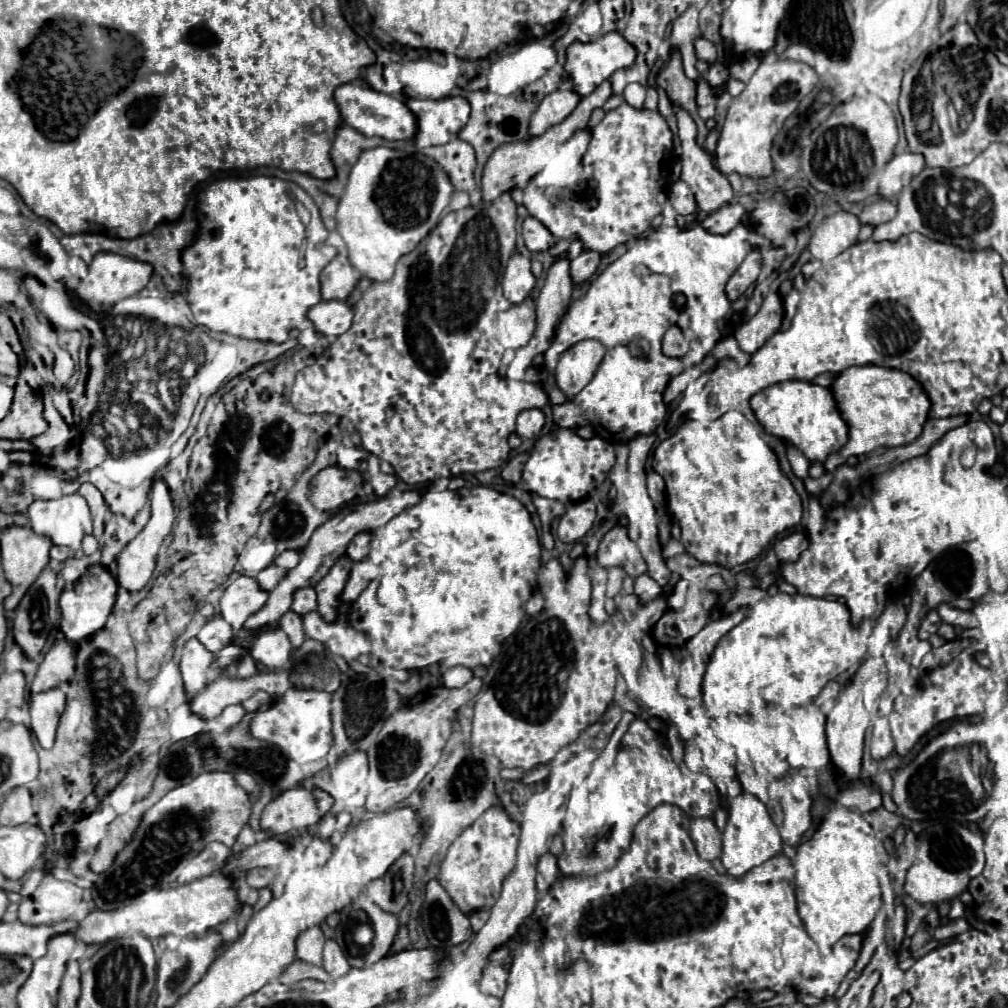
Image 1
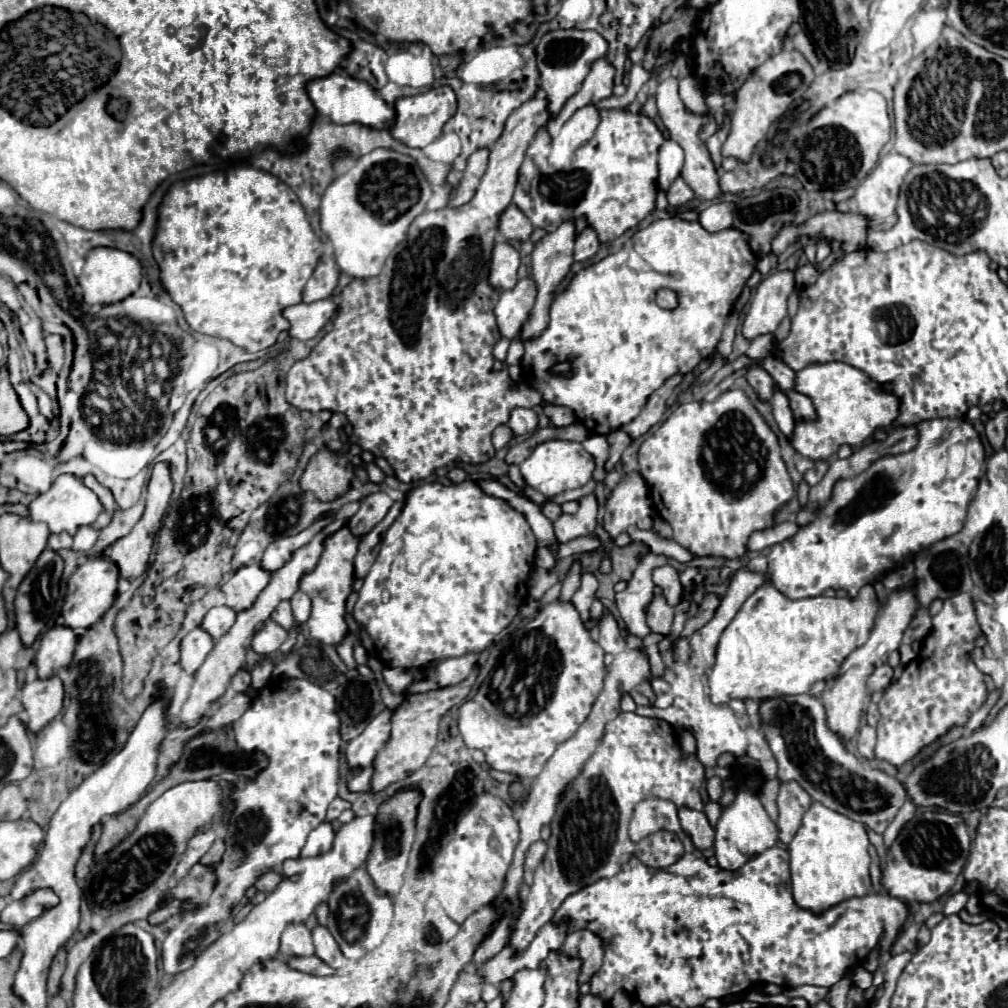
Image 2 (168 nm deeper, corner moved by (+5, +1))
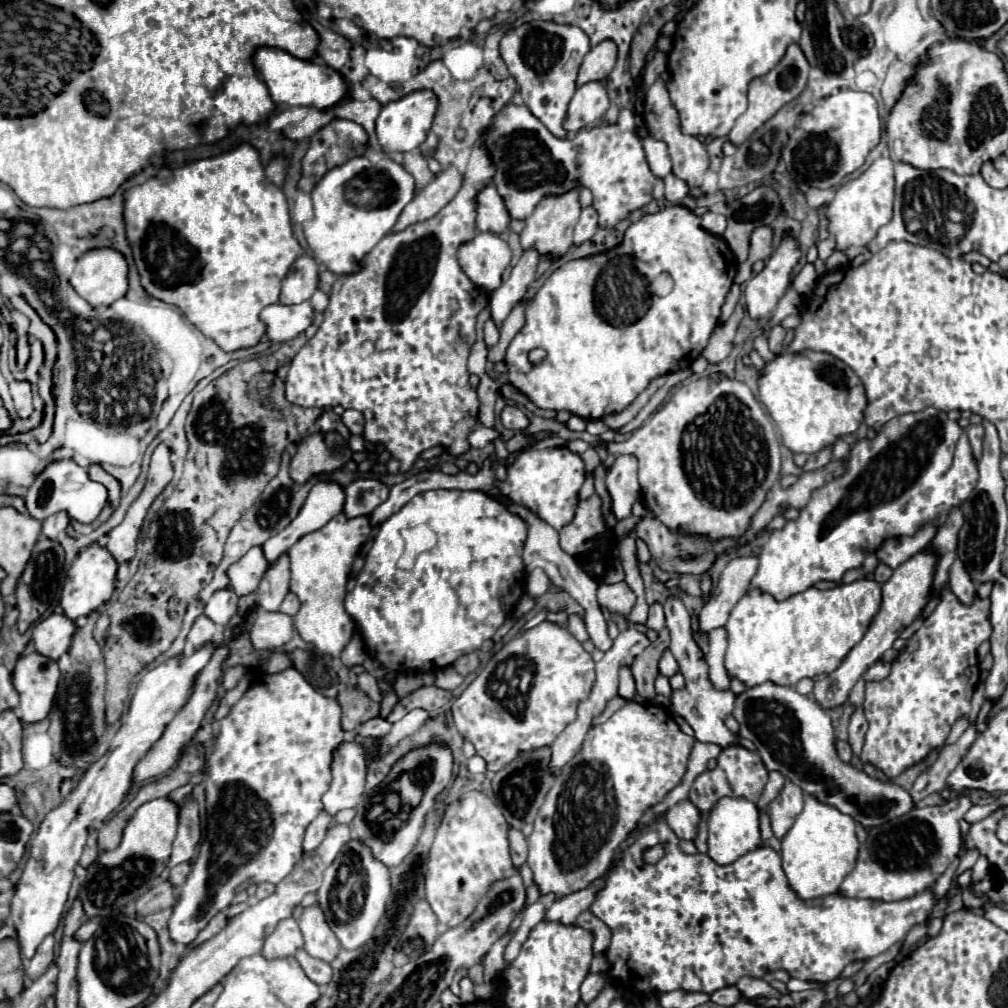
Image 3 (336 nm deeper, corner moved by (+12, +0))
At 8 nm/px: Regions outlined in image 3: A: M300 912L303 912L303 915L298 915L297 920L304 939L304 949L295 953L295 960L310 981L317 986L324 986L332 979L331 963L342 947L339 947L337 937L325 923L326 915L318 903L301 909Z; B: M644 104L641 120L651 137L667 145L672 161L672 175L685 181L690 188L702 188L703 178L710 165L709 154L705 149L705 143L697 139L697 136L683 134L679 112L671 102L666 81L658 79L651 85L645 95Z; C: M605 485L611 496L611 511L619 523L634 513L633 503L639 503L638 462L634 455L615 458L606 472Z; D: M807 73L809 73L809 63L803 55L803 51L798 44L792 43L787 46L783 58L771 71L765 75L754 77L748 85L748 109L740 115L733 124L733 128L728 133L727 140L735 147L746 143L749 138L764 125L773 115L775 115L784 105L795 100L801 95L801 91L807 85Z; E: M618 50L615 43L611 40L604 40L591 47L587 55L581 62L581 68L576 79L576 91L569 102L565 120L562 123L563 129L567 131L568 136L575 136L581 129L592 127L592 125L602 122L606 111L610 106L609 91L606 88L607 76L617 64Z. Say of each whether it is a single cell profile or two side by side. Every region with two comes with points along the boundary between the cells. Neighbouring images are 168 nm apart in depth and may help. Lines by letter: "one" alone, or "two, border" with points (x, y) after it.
A: two, border (303, 949), (312, 956), (330, 964)
B: one
C: one
D: one
E: two, border (603, 82), (601, 80), (593, 80), (585, 82), (576, 88)

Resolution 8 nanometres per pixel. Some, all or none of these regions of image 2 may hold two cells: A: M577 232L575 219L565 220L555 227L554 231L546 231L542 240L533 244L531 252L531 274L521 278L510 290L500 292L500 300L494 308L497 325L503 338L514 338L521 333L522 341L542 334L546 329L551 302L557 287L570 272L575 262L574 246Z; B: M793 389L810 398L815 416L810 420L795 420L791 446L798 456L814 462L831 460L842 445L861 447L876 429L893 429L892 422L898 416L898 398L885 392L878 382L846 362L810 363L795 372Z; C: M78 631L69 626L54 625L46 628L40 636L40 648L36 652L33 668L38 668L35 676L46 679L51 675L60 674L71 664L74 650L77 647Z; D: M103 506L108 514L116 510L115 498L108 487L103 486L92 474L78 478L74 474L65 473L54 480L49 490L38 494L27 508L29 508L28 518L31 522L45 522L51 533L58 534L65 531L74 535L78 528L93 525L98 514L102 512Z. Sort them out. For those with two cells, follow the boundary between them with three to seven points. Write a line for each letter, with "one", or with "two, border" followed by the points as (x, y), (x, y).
A: two, border (531, 274), (536, 283), (536, 295), (531, 310), (521, 325), (521, 332)
B: one
C: one
D: two, border (82, 478), (82, 481), (97, 495), (102, 506)

